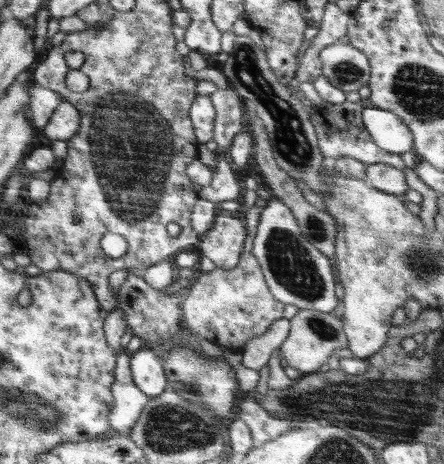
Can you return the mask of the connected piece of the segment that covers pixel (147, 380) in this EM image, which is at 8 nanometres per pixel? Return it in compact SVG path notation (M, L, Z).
M139 344L132 348L131 368L137 388L150 398L163 394L168 388L163 364L151 349Z

